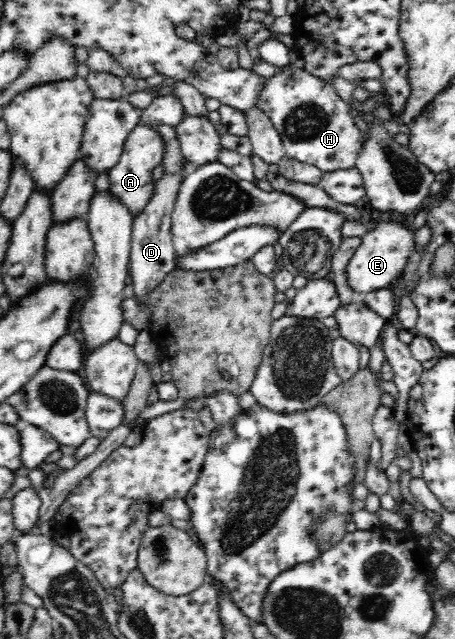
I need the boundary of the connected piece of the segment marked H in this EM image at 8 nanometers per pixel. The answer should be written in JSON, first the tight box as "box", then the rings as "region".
{"box":[258,61,364,172],"region":[[[296,61],[267,81],[260,95],[258,108],[266,114],[280,134],[285,156],[309,164],[323,172],[352,169],[364,145],[352,117],[351,108],[338,97],[333,85],[318,80],[301,68]]]}

